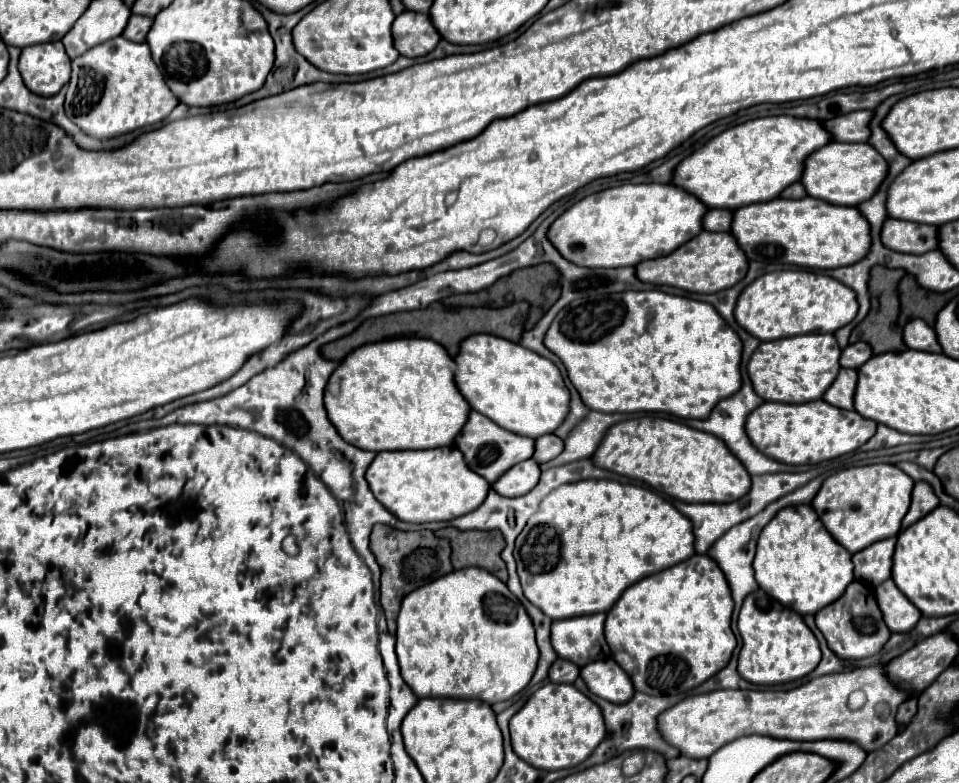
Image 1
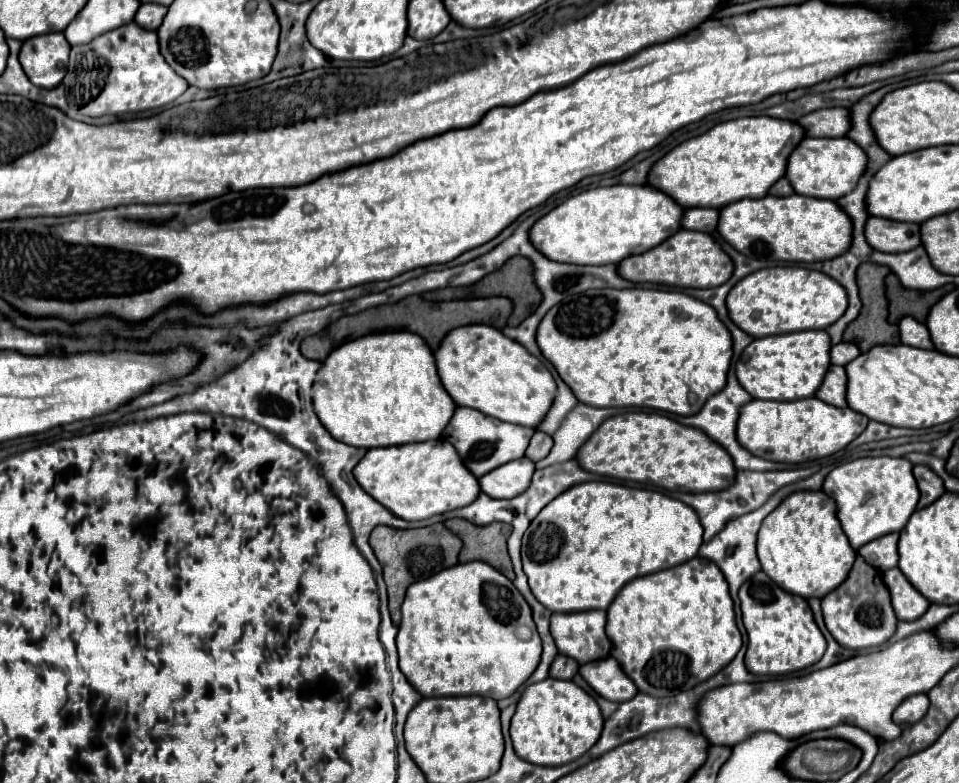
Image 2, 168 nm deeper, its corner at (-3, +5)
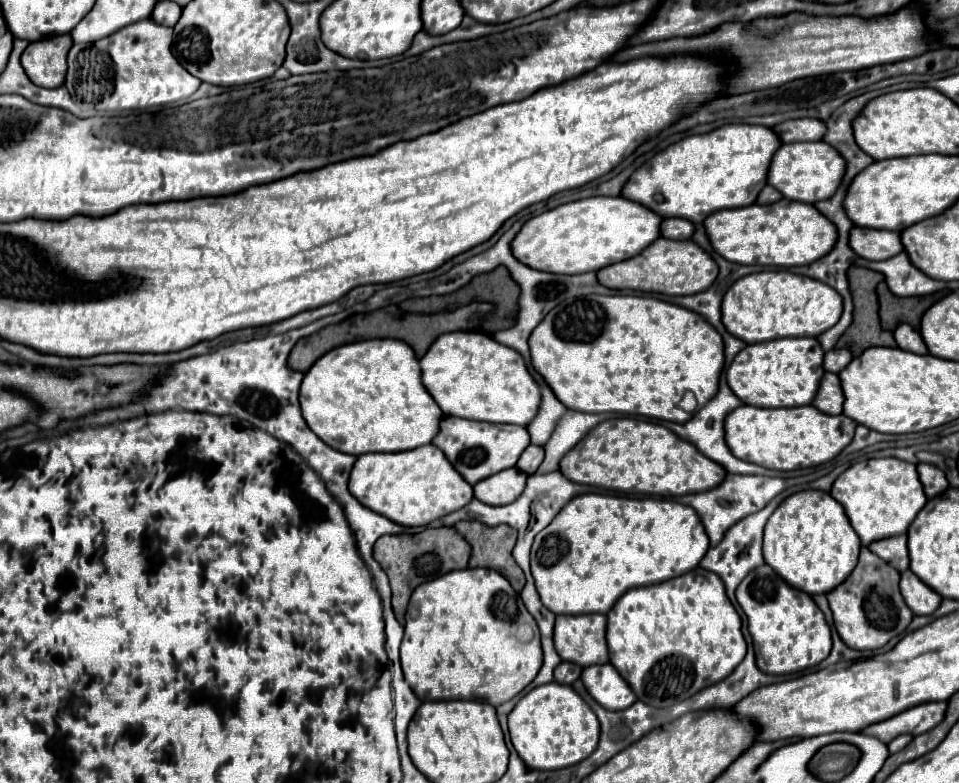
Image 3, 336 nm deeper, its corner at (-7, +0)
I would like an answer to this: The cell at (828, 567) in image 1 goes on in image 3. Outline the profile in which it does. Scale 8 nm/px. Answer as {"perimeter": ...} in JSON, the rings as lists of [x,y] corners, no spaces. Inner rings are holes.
{"perimeter":[[[803,490],[787,500],[771,514],[765,526],[763,558],[789,586],[807,594],[827,594],[839,586],[855,568],[861,542],[851,528],[843,506],[821,490]]]}

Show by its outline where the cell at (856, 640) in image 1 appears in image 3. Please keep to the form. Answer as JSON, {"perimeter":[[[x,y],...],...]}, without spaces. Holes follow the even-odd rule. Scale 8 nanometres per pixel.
{"perimeter":[[[861,548],[859,564],[849,578],[827,594],[829,608],[839,638],[853,650],[877,650],[883,648],[891,638],[899,636],[911,622],[913,614],[905,606],[899,592],[899,572],[887,562],[877,558],[869,548]]]}

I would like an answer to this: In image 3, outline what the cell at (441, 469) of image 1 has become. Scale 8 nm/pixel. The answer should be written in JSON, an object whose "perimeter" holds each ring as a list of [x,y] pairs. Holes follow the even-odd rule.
{"perimeter":[[[433,444],[407,452],[359,456],[351,470],[349,490],[361,504],[401,526],[429,524],[473,500],[473,486],[469,486],[453,466],[449,466],[445,454],[441,454]]]}

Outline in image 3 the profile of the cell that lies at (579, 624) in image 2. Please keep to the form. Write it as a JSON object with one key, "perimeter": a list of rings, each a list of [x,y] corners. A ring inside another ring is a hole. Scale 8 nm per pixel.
{"perimeter":[[[603,614],[557,616],[555,620],[555,650],[557,654],[581,668],[609,662],[605,640],[607,618]]]}

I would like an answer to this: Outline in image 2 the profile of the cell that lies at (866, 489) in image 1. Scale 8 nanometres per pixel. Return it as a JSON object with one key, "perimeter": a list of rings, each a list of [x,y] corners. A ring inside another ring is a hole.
{"perimeter":[[[865,457],[839,465],[825,477],[823,491],[835,499],[837,517],[855,551],[885,533],[901,531],[919,501],[913,465],[905,457]]]}

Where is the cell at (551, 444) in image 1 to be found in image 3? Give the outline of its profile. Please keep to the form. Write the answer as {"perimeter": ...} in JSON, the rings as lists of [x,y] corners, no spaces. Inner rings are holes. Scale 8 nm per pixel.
{"perimeter":[[[529,446],[521,454],[521,458],[517,462],[517,468],[521,472],[525,472],[525,474],[535,474],[537,468],[539,468],[539,464],[543,462],[543,458],[545,458],[545,450],[541,446]]]}

